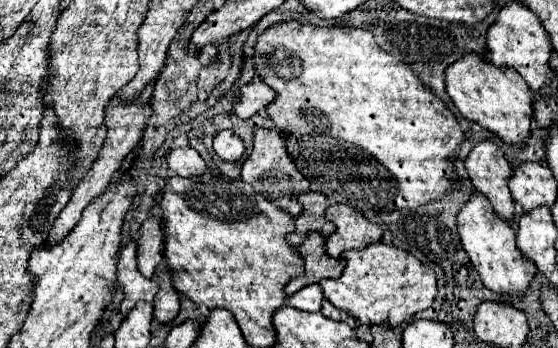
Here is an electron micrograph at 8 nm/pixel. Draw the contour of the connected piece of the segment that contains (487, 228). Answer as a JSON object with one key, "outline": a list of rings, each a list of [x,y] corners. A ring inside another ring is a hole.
{"outline":[[[473,192],[473,196],[469,196],[469,200],[463,204],[463,208],[457,214],[457,232],[463,250],[469,254],[475,270],[481,276],[481,282],[487,288],[491,288],[493,292],[525,292],[529,288],[529,282],[533,280],[537,268],[517,248],[511,224],[495,214],[485,194]]]}

